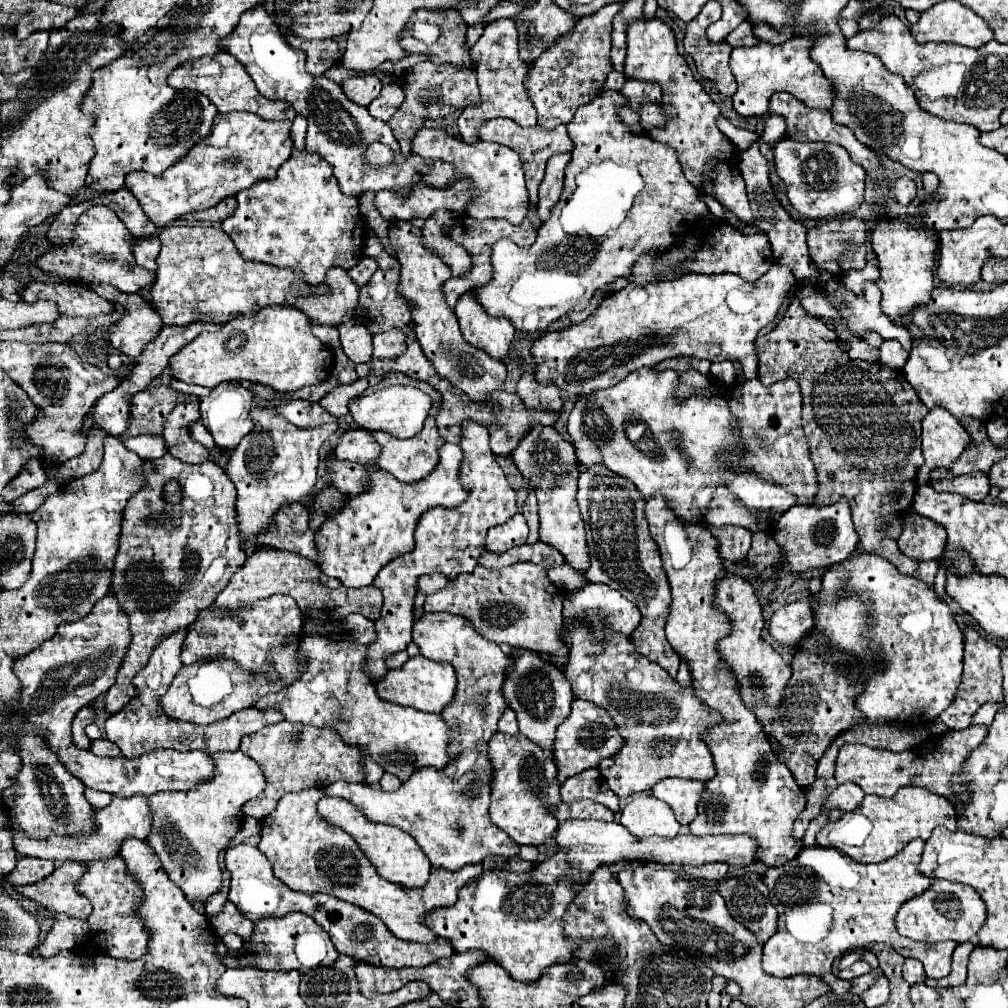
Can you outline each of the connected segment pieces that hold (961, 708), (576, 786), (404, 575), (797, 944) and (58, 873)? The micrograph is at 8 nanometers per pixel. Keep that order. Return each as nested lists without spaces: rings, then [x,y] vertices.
[[[965,626],[963,628],[965,634],[965,666],[963,666],[963,676],[961,676],[961,684],[955,692],[955,698],[951,702],[951,706],[939,716],[941,722],[945,722],[951,730],[963,730],[971,724],[971,716],[985,704],[985,702],[997,702],[1003,704],[1003,674],[1001,674],[1001,666],[999,666],[999,654],[1001,648],[991,642],[985,640],[977,630]]]
[[[597,768],[585,770],[585,772],[569,778],[561,786],[561,798],[564,802],[582,799],[599,800],[607,808],[611,808],[615,812],[619,810],[619,798],[609,790],[605,778],[601,776],[601,772]]]
[[[463,420],[461,424],[461,442],[463,450],[463,462],[459,466],[459,482],[469,492],[467,500],[463,504],[453,508],[435,506],[427,510],[415,528],[415,548],[405,554],[403,558],[397,558],[395,562],[383,566],[383,570],[373,580],[373,586],[377,586],[383,596],[385,604],[381,610],[381,618],[375,622],[377,628],[377,642],[369,644],[369,656],[367,656],[367,672],[371,674],[373,682],[383,678],[387,672],[385,666],[385,654],[395,654],[407,648],[411,642],[411,628],[413,628],[413,598],[417,594],[417,580],[423,574],[439,572],[447,580],[455,580],[463,572],[471,572],[477,566],[479,556],[485,552],[485,534],[489,528],[505,524],[515,512],[515,492],[509,486],[503,470],[499,468],[491,448],[489,448],[489,432],[483,424],[473,420]]]
[[[913,840],[897,856],[893,856],[885,862],[861,864],[833,848],[815,845],[804,847],[795,858],[795,862],[791,860],[783,866],[769,868],[761,878],[767,884],[773,904],[779,912],[779,928],[777,928],[775,936],[763,946],[765,974],[779,976],[779,978],[791,978],[795,974],[813,974],[817,978],[823,978],[835,994],[845,994],[851,990],[851,984],[847,980],[831,976],[833,960],[839,958],[849,948],[857,948],[867,942],[883,942],[883,944],[893,946],[905,958],[921,960],[925,966],[925,974],[929,978],[945,978],[951,970],[951,954],[957,944],[955,942],[937,942],[937,944],[915,942],[915,940],[903,938],[895,928],[895,914],[901,908],[901,904],[919,896],[921,892],[925,892],[931,886],[931,880],[917,872],[921,852],[923,852],[923,840]]]
[[[65,860],[51,876],[31,886],[15,886],[15,892],[33,900],[51,914],[65,914],[71,918],[87,920],[91,904],[85,896],[75,894],[75,884],[83,876],[83,866],[73,860]]]

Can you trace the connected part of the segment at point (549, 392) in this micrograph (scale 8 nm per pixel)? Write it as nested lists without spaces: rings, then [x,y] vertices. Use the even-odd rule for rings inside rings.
[[[523,364],[523,376],[517,382],[517,394],[523,400],[523,404],[531,410],[555,410],[561,412],[563,408],[563,400],[559,396],[559,388],[555,384],[549,386],[541,386],[535,382],[533,370]]]

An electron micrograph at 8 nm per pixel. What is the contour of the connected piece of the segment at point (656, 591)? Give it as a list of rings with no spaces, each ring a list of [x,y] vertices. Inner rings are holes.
[[[595,464],[591,468],[581,468],[577,502],[585,522],[591,554],[591,566],[585,572],[587,580],[619,590],[625,598],[639,606],[643,618],[633,630],[631,640],[639,654],[657,662],[671,678],[675,678],[679,670],[679,656],[671,650],[663,630],[671,608],[671,588],[667,586],[667,576],[663,574],[659,548],[649,534],[647,518],[643,518],[645,498],[637,494],[633,482],[607,470],[603,464]]]

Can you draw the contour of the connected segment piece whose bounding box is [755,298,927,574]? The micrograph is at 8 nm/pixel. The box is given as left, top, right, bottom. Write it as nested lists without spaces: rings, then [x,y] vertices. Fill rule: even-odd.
[[[793,298],[781,322],[769,334],[761,334],[755,340],[755,354],[759,356],[757,378],[763,382],[763,386],[771,386],[773,382],[785,378],[793,378],[801,386],[803,432],[807,434],[809,456],[815,464],[819,478],[819,494],[815,498],[815,506],[829,506],[845,496],[853,508],[855,532],[859,534],[859,550],[855,550],[855,554],[879,554],[881,558],[887,558],[901,574],[913,574],[917,570],[917,562],[901,554],[897,542],[885,536],[881,524],[885,524],[889,516],[903,516],[913,502],[917,490],[915,478],[919,466],[923,466],[919,434],[927,408],[917,396],[913,402],[897,404],[893,398],[893,386],[897,386],[899,374],[881,364],[851,360],[847,352],[839,348],[835,334],[831,332],[833,330],[823,320],[809,316],[803,310],[799,298]]]

